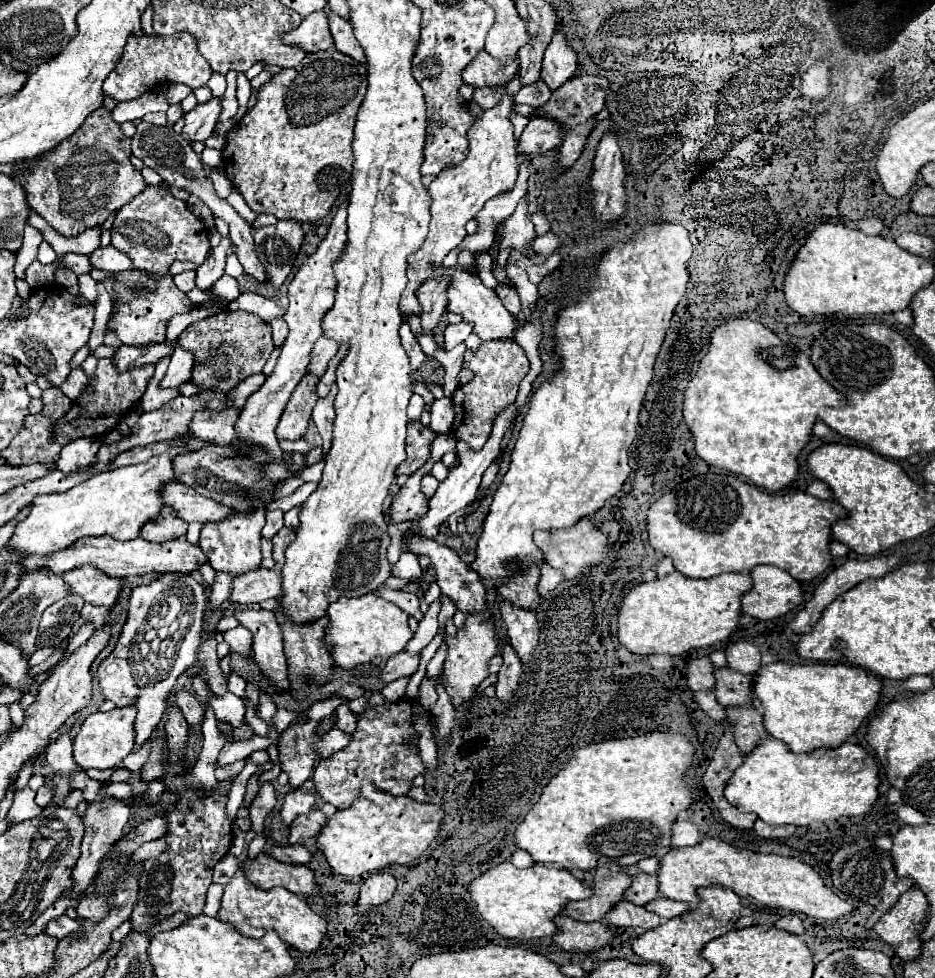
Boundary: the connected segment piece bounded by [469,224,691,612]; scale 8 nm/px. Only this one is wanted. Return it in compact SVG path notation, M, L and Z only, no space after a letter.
M647 224L637 228L631 242L613 246L597 262L591 288L583 296L561 300L563 308L555 324L555 352L561 356L561 370L531 398L529 412L511 454L509 470L493 496L477 542L475 560L469 564L485 586L489 612L497 612L499 586L507 584L511 576L519 574L527 566L541 566L545 562L543 552L533 542L533 534L537 530L553 532L557 528L569 528L587 514L601 510L605 502L621 490L623 482L631 474L627 450L635 440L641 402L653 378L653 362L689 280L689 258L691 242L683 226Z

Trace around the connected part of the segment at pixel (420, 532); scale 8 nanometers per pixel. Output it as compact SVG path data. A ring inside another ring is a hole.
M509 404L509 406L507 406L507 408L505 408L505 410L503 410L497 418L495 418L493 432L491 432L491 436L489 436L487 444L485 444L483 448L479 448L479 450L473 450L473 448L471 448L471 446L467 446L465 442L457 440L455 452L457 452L457 456L459 456L459 462L457 462L457 466L453 468L453 472L449 474L449 478L447 478L445 482L441 482L441 484L439 484L439 488L437 488L435 496L427 502L427 506L429 506L427 514L425 514L421 520L417 520L417 522L409 528L409 532L405 534L407 542L409 542L413 536L435 538L435 536L439 534L439 526L441 526L441 524L445 524L445 522L449 520L449 516L451 516L451 514L455 514L457 510L463 510L465 506L469 506L469 504L475 500L477 488L479 488L479 484L481 484L481 476L483 476L483 472L489 468L489 464L497 458L497 454L501 452L501 440L503 440L505 432L509 430L509 426L513 424L513 420L517 418L517 414L519 414L517 404Z

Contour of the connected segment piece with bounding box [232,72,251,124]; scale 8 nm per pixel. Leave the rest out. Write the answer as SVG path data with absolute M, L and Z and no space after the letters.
M244 72L237 73L237 91L236 97L239 103L239 110L237 114L232 119L234 124L240 122L241 118L246 114L247 111L247 103L251 96L251 86L250 82L245 76Z

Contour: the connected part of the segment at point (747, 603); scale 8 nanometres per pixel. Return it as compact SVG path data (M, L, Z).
M759 566L751 572L753 590L743 596L743 612L759 618L773 620L795 610L803 602L799 582L775 566Z

